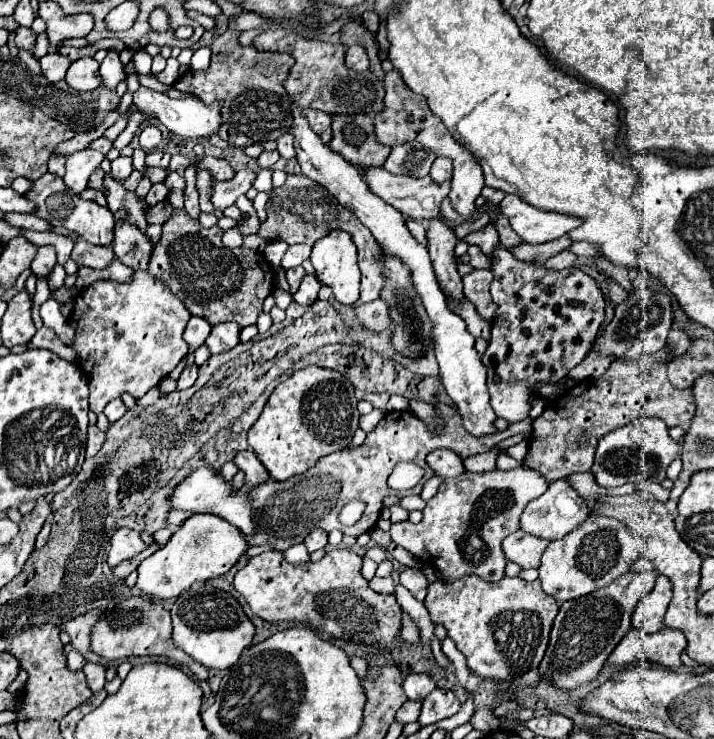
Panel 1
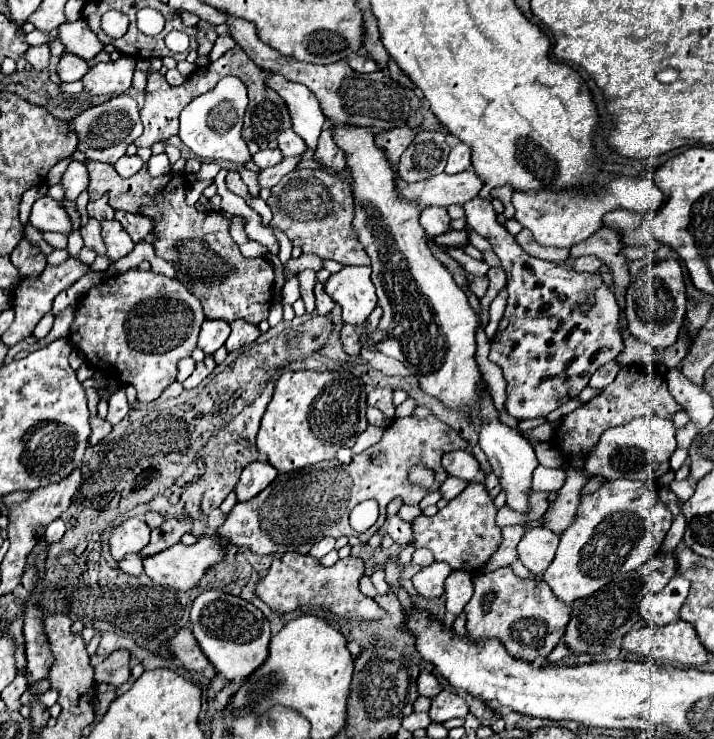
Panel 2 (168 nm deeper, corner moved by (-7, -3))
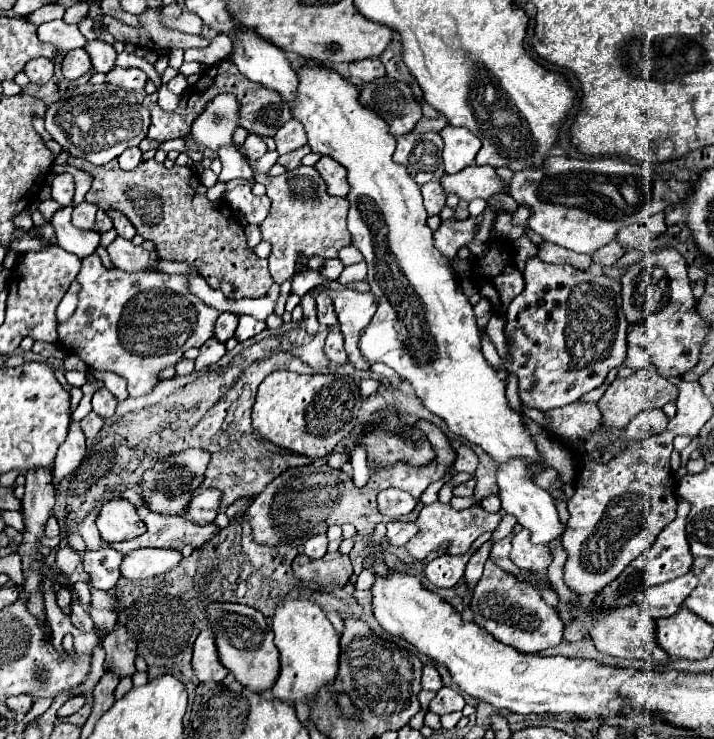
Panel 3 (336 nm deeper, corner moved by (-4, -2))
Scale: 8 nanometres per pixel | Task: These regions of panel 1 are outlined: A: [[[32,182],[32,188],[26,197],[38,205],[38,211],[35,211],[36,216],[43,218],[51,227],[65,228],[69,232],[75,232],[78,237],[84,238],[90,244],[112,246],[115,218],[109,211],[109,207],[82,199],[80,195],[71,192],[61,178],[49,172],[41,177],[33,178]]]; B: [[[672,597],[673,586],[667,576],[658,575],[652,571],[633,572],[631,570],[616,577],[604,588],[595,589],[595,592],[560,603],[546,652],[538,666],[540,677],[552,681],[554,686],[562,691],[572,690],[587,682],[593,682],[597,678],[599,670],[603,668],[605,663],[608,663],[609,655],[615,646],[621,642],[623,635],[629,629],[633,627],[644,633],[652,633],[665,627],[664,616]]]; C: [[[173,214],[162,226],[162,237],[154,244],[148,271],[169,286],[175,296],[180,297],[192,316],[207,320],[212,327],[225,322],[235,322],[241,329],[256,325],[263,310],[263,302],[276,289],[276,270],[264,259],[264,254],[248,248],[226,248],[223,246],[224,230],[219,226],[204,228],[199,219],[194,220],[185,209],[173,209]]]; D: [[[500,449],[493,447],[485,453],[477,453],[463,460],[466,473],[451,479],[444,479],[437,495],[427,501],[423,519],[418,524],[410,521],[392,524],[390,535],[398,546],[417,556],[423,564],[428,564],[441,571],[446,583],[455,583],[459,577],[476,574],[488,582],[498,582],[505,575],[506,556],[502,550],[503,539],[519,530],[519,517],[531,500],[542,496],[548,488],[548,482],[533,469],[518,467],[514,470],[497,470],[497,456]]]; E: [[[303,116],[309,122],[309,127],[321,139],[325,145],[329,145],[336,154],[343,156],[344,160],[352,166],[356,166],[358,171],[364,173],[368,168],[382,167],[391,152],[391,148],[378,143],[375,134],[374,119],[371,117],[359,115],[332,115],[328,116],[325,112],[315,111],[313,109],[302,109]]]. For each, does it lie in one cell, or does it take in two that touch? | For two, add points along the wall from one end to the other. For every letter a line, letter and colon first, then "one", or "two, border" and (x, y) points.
A: one
B: two, border (658, 575), (652, 588), (636, 604), (632, 611), (632, 626)
C: one
D: two, border (496, 469), (484, 472), (466, 471)
E: two, border (332, 116), (332, 136), (329, 144)

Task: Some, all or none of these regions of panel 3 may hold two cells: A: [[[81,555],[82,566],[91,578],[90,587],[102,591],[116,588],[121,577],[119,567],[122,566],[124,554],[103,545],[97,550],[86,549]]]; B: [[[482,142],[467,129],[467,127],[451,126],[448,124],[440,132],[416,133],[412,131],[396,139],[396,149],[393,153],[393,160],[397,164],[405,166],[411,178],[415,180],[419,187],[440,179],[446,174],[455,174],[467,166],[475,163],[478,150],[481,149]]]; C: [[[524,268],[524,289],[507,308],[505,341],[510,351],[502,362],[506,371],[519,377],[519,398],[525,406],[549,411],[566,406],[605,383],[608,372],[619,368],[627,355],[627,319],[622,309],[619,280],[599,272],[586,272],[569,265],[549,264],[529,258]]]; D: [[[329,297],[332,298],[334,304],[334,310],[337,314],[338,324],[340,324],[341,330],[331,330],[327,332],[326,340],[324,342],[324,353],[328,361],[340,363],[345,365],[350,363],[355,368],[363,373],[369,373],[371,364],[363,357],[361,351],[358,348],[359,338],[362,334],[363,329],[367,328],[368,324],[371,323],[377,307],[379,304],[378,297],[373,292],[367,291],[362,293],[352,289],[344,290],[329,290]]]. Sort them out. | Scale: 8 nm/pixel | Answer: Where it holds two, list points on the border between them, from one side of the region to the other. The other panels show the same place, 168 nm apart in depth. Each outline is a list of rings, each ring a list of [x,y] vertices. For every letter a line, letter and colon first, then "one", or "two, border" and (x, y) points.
A: one
B: two, border (438, 132), (443, 142), (441, 156), (445, 172)
C: one
D: two, border (340, 330), (343, 346), (348, 361)

